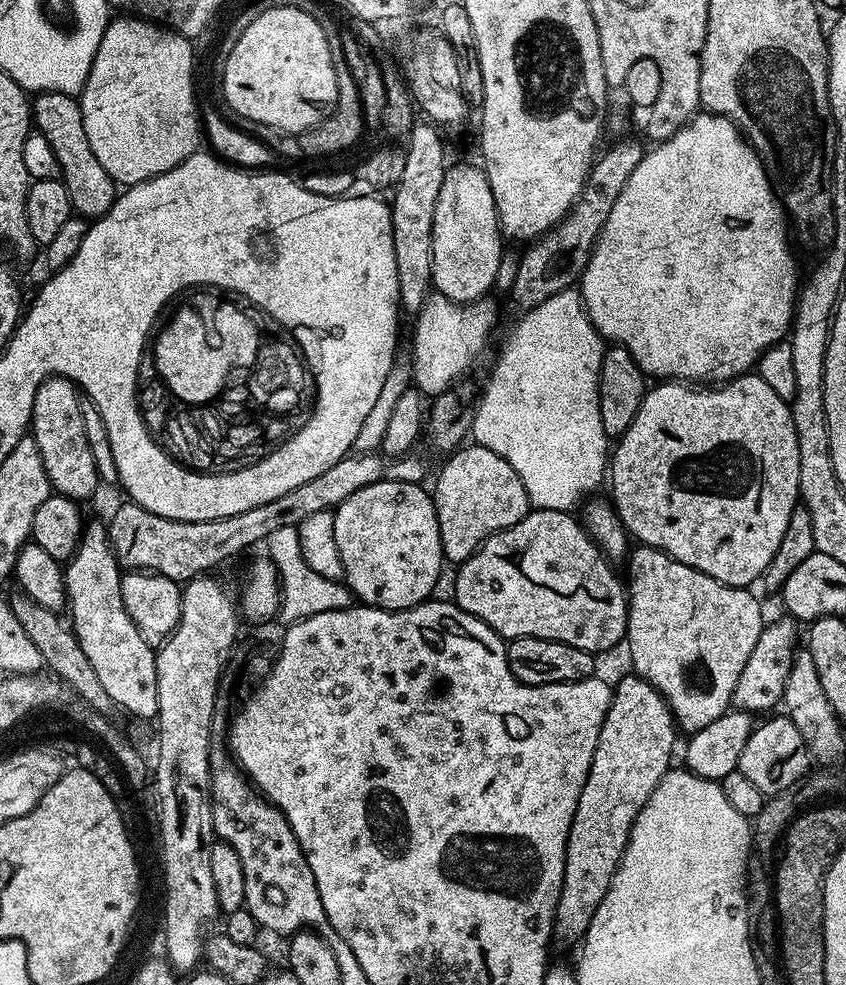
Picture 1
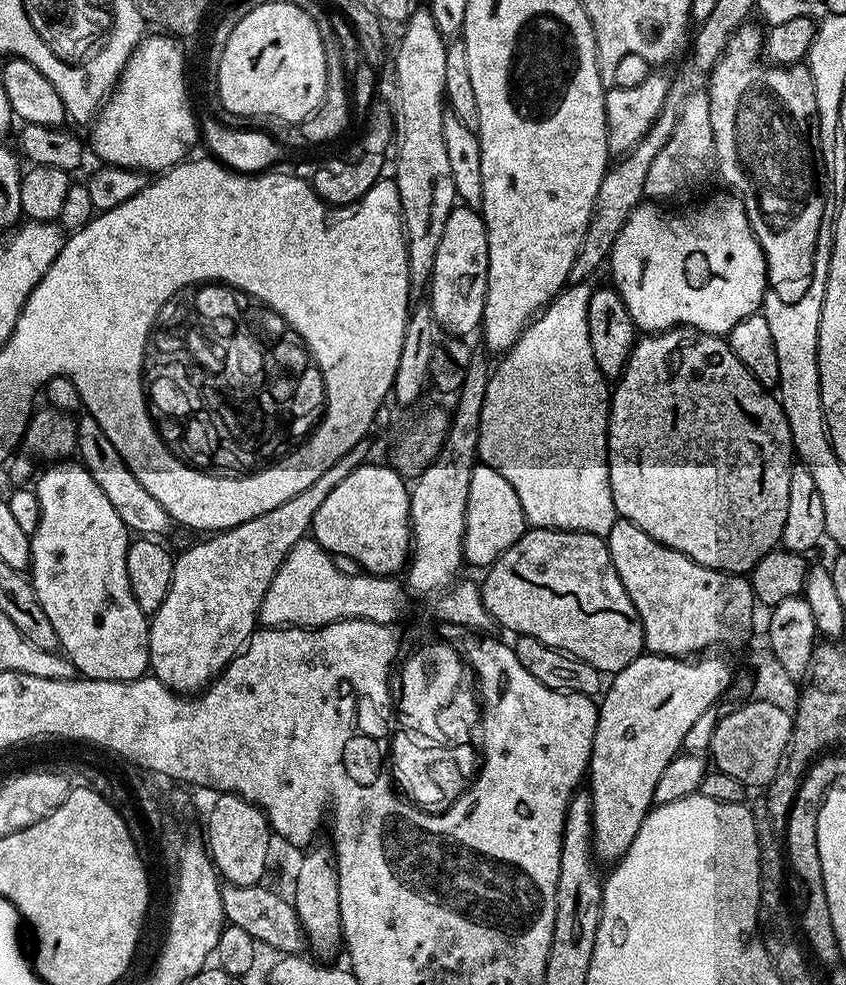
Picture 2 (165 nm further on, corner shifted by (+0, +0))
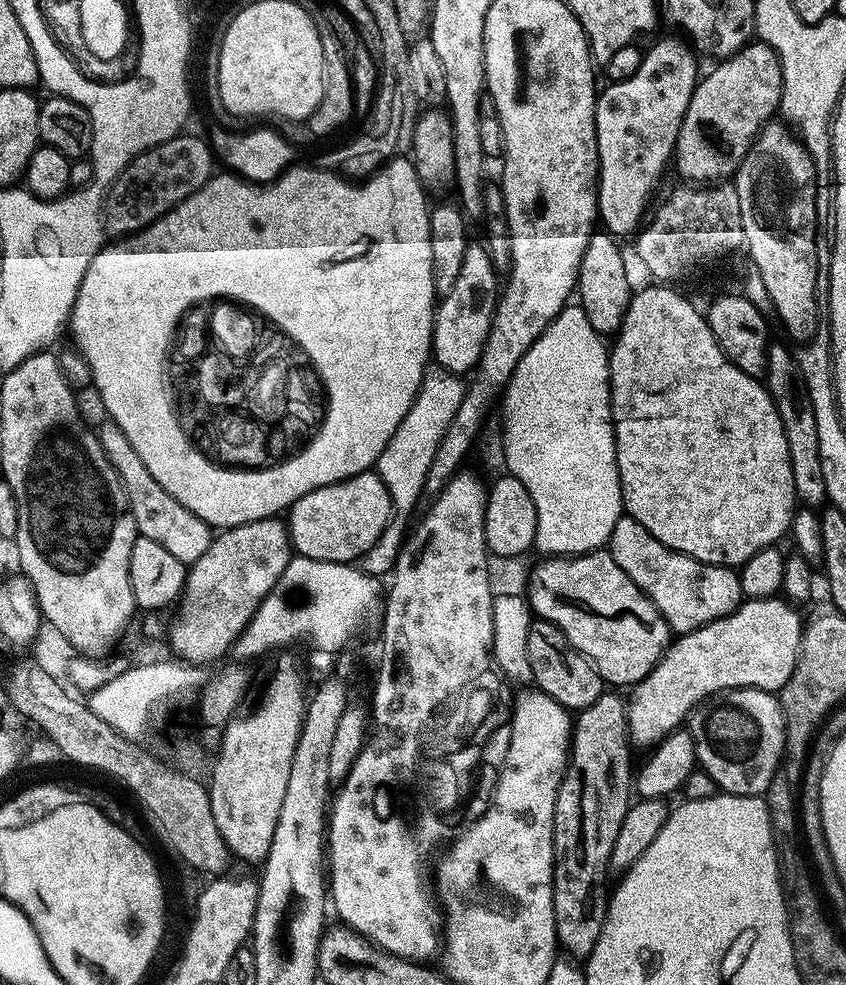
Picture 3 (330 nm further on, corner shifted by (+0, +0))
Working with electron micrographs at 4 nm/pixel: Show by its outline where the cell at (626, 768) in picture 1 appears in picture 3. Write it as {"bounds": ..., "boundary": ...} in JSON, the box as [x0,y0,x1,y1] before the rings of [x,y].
{"bounds":[627,598,802,743],"boundary":[[[748,598],[727,616],[719,616],[709,624],[701,624],[685,631],[681,640],[673,639],[654,667],[636,684],[631,685],[629,692],[632,693],[627,693],[627,735],[631,743],[654,743],[667,732],[674,731],[680,723],[681,727],[689,713],[701,702],[713,694],[726,692],[729,688],[760,688],[763,692],[771,693],[783,688],[796,665],[802,635],[802,619],[791,607],[795,608],[784,598]]]}

